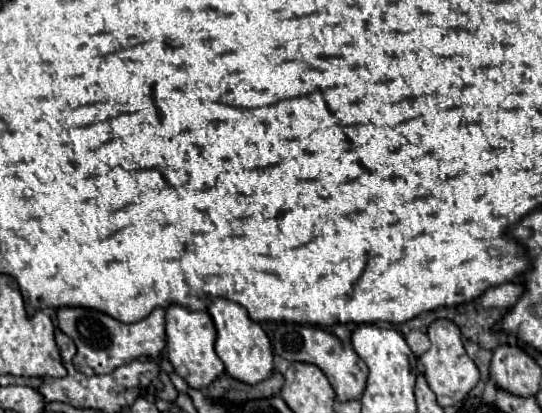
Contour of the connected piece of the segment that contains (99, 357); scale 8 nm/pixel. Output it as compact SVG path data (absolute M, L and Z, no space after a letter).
M62 307L58 309L58 327L62 333L66 333L68 337L72 337L72 341L76 343L78 351L74 357L74 367L86 375L100 375L100 373L112 373L116 367L124 365L130 359L138 359L142 355L146 357L158 357L160 351L166 345L166 335L164 335L164 309L154 309L146 319L138 321L138 323L120 323L116 319L112 319L106 313L94 311L94 309L82 309L82 307Z

